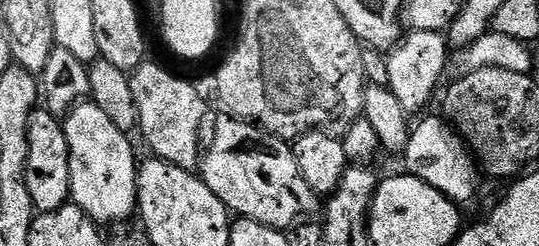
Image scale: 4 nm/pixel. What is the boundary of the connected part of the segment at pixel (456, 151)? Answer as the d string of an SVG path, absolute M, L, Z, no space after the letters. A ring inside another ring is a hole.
M442 117L427 118L419 127L416 125L412 129L411 139L407 142L405 151L406 158L406 169L410 173L425 180L425 184L437 188L437 192L441 192L456 204L469 201L479 186L481 170L475 155L467 149L467 143Z

